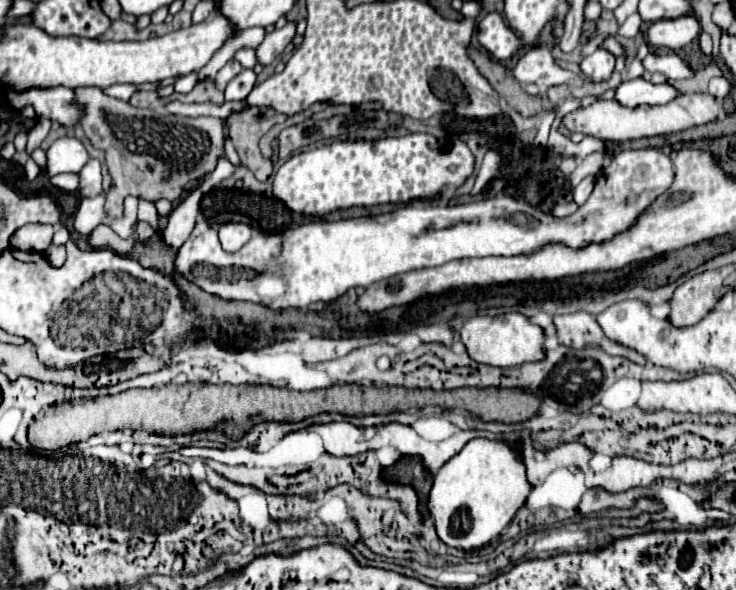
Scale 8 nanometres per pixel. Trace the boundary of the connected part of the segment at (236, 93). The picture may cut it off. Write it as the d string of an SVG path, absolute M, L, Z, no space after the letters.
M243 70L239 76L235 76L227 88L225 88L225 100L245 100L255 84L255 72Z

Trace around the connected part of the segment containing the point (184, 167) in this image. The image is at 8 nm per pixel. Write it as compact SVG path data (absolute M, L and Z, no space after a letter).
M77 88L77 100L85 106L85 118L81 120L83 132L93 144L93 148L99 148L105 152L105 166L111 176L111 186L105 192L105 212L111 218L123 216L123 200L127 196L143 198L149 202L157 202L161 198L167 198L169 202L181 200L181 196L187 190L187 184L203 178L205 174L211 174L217 166L217 160L225 156L225 134L223 124L219 118L201 116L201 118L185 118L185 116L173 116L165 114L161 116L155 110L147 108L135 108L129 102L111 98L103 94L101 88Z

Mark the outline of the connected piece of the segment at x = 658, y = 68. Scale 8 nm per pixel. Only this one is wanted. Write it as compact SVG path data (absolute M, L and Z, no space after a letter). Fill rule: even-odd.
M647 54L643 60L645 70L649 72L661 72L671 80L681 80L681 78L691 78L693 70L677 56L677 54Z

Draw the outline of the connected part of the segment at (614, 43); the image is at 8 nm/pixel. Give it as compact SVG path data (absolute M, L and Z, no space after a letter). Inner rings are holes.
M609 36L609 38L605 38L601 44L599 44L599 48L605 48L607 52L611 52L613 56L621 56L621 58L627 58L627 52L625 52L625 46L615 38L615 36Z

